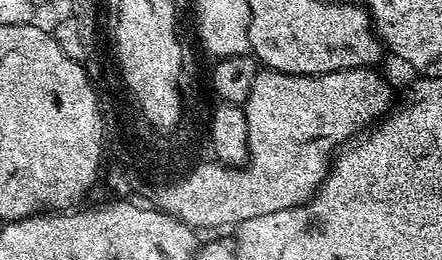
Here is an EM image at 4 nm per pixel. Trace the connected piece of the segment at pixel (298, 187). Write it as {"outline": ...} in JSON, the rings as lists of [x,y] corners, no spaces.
{"outline":[[[376,67],[348,68],[318,76],[300,76],[272,70],[258,71],[255,82],[251,82],[251,94],[243,105],[249,139],[247,163],[242,167],[229,167],[218,162],[194,163],[182,175],[185,176],[182,180],[174,182],[173,188],[162,190],[159,201],[161,211],[169,216],[176,216],[194,230],[200,230],[221,228],[224,224],[236,226],[247,218],[259,218],[259,214],[271,214],[275,210],[287,210],[300,204],[308,204],[316,196],[325,175],[329,173],[338,149],[360,137],[390,111],[389,103],[393,100],[393,92],[377,71]]]}

